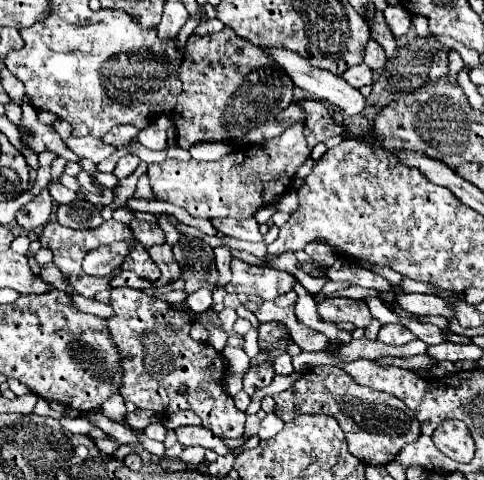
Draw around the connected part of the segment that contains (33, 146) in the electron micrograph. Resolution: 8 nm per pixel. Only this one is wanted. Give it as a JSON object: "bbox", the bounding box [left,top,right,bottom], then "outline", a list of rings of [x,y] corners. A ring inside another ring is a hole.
{"bbox":[20,100,81,162],"outline":[[[24,100],[24,106],[22,106],[22,124],[24,128],[20,128],[20,138],[22,138],[22,144],[24,148],[30,148],[32,152],[40,154],[44,150],[50,150],[62,158],[68,158],[70,162],[80,162],[81,158],[78,158],[64,142],[62,138],[56,134],[56,130],[52,126],[46,126],[38,120],[36,116],[36,110],[28,104],[28,100]]]}

